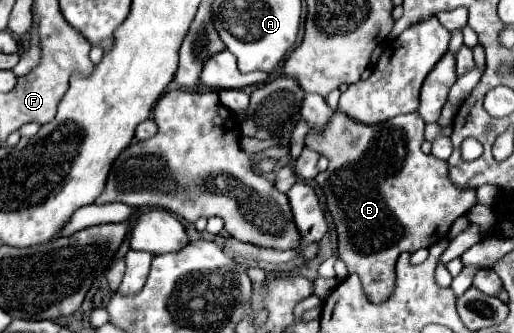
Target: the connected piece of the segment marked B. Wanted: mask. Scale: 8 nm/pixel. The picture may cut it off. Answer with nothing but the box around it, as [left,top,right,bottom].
[305,111,477,303]

